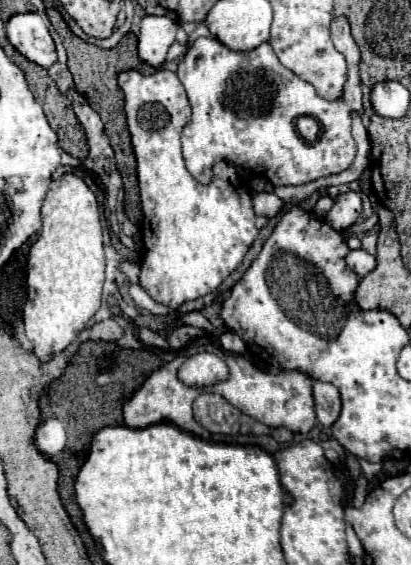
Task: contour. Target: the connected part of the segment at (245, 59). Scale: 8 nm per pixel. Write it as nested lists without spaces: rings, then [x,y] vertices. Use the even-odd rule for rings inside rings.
[[[346,16],[334,18],[332,40],[348,56],[350,64],[348,92],[336,102],[322,100],[312,84],[284,68],[268,42],[250,52],[234,52],[216,38],[198,38],[180,60],[176,72],[188,92],[192,108],[190,122],[182,130],[182,154],[190,174],[198,182],[208,184],[212,180],[212,166],[226,160],[264,172],[274,186],[300,186],[346,170],[356,154],[356,144],[350,134],[352,114],[362,116],[360,46],[350,34]],[[300,116],[312,116],[320,122],[322,134],[316,142],[306,142],[298,134],[296,118]]]

